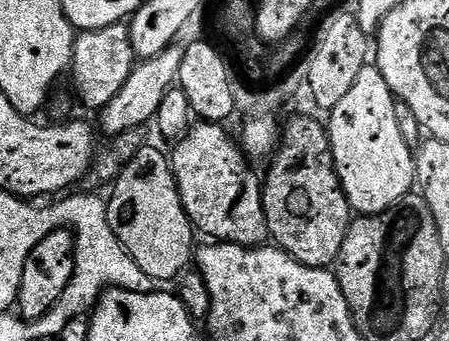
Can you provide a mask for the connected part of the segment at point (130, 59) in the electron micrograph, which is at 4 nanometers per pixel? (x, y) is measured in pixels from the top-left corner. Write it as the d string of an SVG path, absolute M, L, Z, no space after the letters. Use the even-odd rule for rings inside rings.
M124 22L111 24L108 28L99 28L97 32L80 32L77 35L72 51L70 77L81 102L88 108L103 110L124 89L124 83L130 78L137 63L129 25Z

